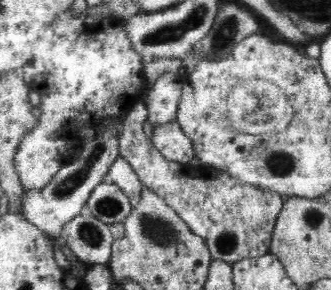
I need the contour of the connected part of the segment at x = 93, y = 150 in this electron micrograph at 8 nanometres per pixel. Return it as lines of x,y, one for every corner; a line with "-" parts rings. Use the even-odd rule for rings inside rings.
107,117
97,127
97,134
93,142
85,143
81,148
79,160
71,161
67,166
63,166
59,173
55,174
54,180
42,189
41,192
27,192
23,190
21,213
27,221
35,223
39,229
45,233
45,236
53,237
57,246
61,244
62,228
66,222
75,218
83,212
81,208
90,201
91,194
94,192
107,170
120,157
120,148
118,143
118,132
122,127
123,117

